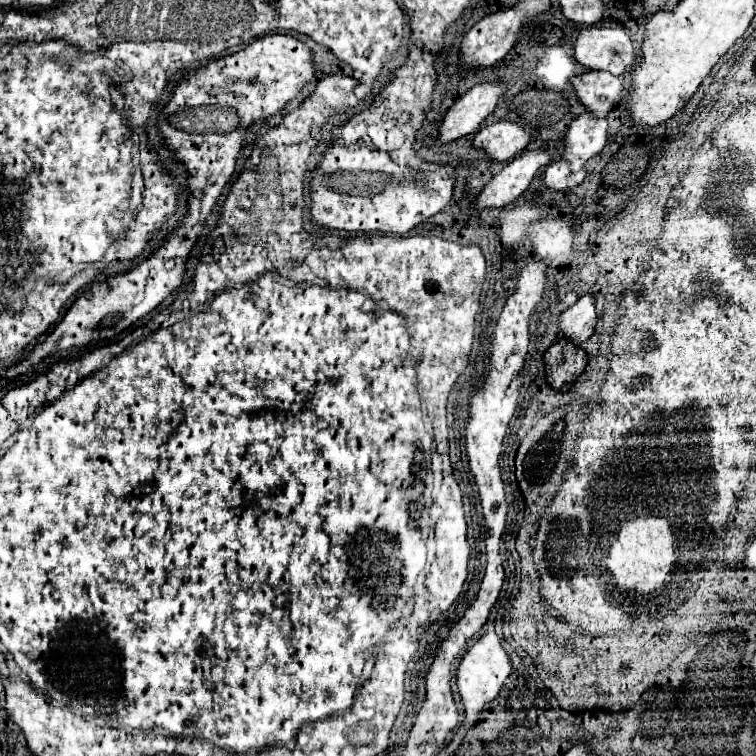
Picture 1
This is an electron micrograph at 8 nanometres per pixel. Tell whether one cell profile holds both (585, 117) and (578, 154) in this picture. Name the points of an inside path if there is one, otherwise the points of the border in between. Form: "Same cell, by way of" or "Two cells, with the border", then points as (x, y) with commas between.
Same cell, by way of (579, 136)

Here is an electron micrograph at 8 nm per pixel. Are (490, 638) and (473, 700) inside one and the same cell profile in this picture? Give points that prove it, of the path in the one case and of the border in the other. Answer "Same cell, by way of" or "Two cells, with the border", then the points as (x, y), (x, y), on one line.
Same cell, by way of (478, 669)

